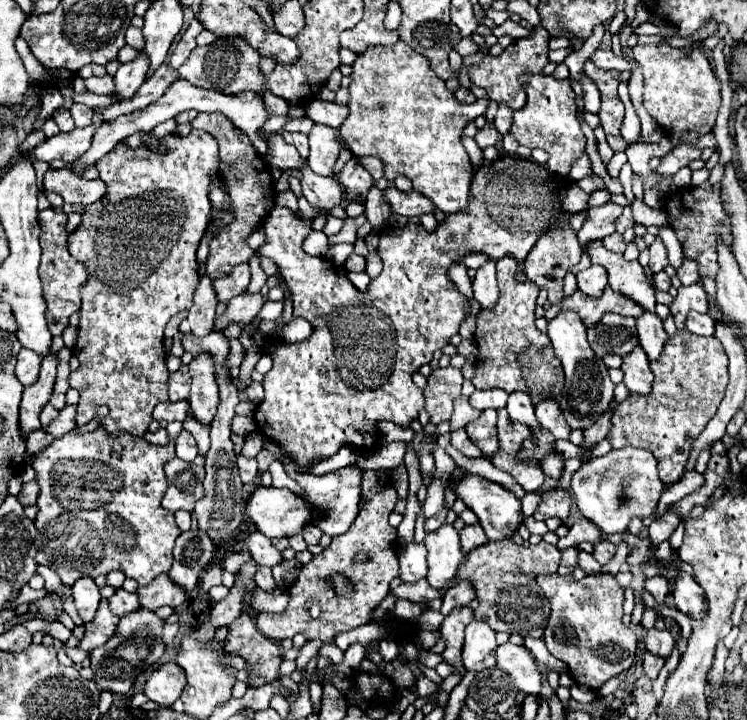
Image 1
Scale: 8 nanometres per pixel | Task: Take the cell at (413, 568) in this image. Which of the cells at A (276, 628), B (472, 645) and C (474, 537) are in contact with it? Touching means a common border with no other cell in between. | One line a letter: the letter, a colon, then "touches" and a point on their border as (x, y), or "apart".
A: touches (397, 560)
B: apart
C: apart

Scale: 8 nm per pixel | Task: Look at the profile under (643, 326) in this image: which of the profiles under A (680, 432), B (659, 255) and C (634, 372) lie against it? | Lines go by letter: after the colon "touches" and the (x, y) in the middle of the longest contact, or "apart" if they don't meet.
A: touches (661, 351)
B: apart
C: touches (645, 352)

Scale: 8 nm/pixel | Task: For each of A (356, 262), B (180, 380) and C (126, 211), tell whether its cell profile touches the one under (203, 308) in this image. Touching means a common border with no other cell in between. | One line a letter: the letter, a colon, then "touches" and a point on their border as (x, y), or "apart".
A: apart
B: apart
C: touches (193, 294)

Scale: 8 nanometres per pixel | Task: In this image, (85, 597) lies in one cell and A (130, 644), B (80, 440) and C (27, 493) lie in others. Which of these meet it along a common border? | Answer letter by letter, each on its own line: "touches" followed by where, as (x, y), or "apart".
A: apart
B: touches (82, 575)
C: apart

